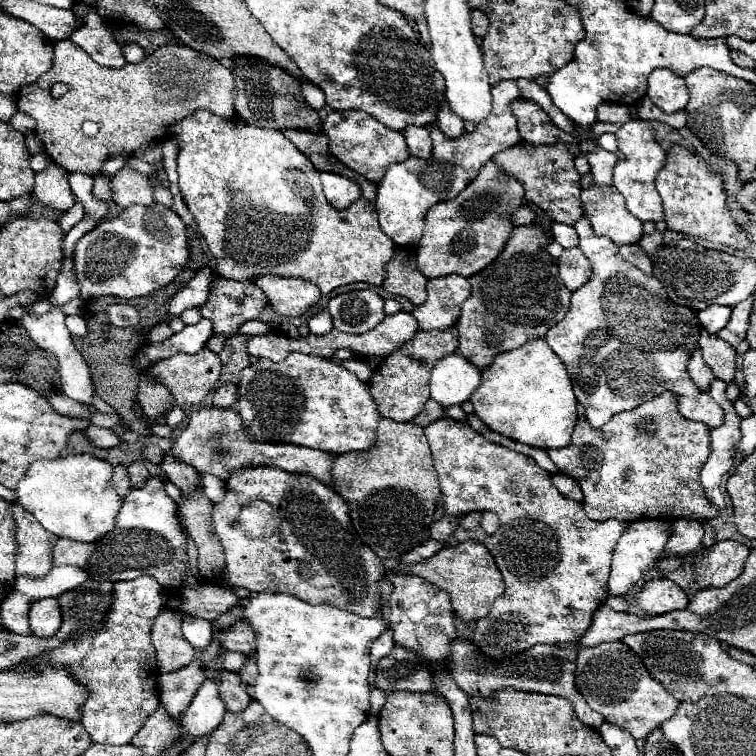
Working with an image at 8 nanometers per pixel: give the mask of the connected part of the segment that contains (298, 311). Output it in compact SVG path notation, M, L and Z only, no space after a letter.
M257 276L253 282L265 292L269 306L275 312L275 318L269 320L269 326L275 330L279 328L279 316L301 316L321 300L321 290L309 280Z

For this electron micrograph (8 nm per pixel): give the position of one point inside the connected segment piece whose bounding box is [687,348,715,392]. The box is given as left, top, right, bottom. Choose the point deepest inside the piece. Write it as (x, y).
(700, 373)

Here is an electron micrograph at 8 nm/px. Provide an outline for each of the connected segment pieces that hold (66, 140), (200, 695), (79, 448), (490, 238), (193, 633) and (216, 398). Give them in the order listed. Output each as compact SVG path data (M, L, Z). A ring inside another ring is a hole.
M61 40L55 46L51 70L35 84L19 90L17 106L35 118L35 132L45 152L67 172L97 176L105 160L121 154L121 150L133 154L151 140L161 142L169 124L191 116L197 108L205 108L221 118L235 114L233 74L219 60L189 46L165 44L145 56L143 62L125 64L123 68L97 66L97 62L71 40ZM57 82L69 86L69 92L61 98L51 96L51 86Z
M211 676L197 690L187 710L181 712L181 726L185 734L195 740L211 734L221 724L223 714L225 714L225 704L219 698L219 682L217 676Z
M75 430L71 436L69 436L69 444L67 448L63 450L63 456L69 456L69 454L81 454L81 452L89 452L97 458L107 458L107 450L105 448L97 448L93 446L93 442L89 442L89 438L85 438L85 432L83 430Z
M489 160L477 178L453 200L435 204L425 216L423 236L417 248L417 268L427 278L461 274L465 278L481 272L503 250L513 234L513 210L525 200L523 184Z
M185 616L181 628L183 628L183 638L191 646L195 646L195 650L205 650L205 646L209 646L209 642L213 638L213 624L209 624L203 618Z
M223 384L213 394L213 404L221 408L231 408L237 402L237 386L235 384Z

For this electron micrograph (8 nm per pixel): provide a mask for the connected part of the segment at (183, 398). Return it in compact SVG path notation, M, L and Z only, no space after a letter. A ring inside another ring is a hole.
M203 348L199 350L197 354L183 354L179 352L177 356L173 358L165 358L161 362L157 362L155 366L151 366L151 376L157 378L163 386L167 386L173 396L175 396L175 404L181 406L183 410L191 408L191 406L197 406L201 404L207 394L217 386L217 380L219 380L219 372L221 370L221 360L215 352L211 352L209 348Z

